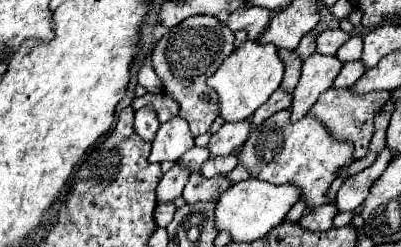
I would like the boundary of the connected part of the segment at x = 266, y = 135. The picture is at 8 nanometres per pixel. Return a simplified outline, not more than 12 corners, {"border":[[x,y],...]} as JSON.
{"border":[[283,109],[239,153],[251,177],[295,183],[309,209],[351,165],[351,141]]}

